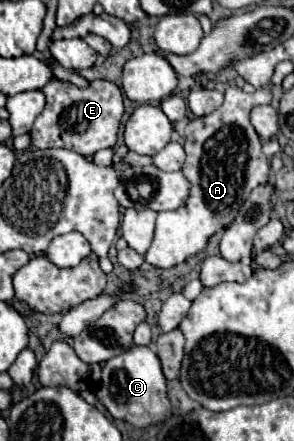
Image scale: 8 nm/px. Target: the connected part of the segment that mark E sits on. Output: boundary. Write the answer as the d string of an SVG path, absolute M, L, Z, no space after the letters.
M58 79L50 81L44 89L46 109L40 113L32 127L32 145L36 149L64 147L84 157L92 157L100 149L114 147L124 113L122 91L112 81L92 81L88 89L80 89L72 83Z

